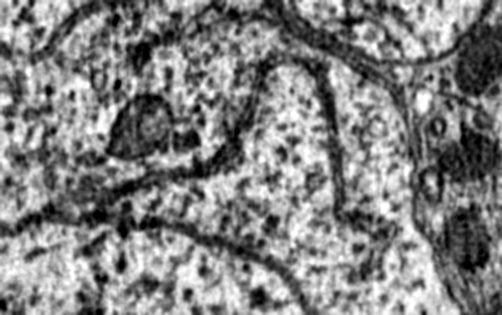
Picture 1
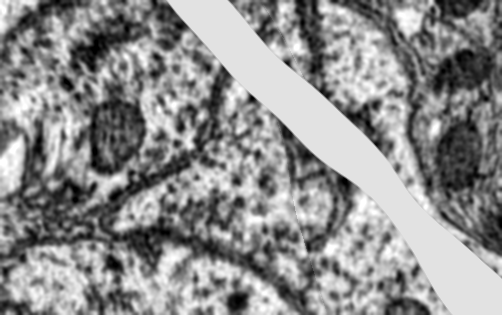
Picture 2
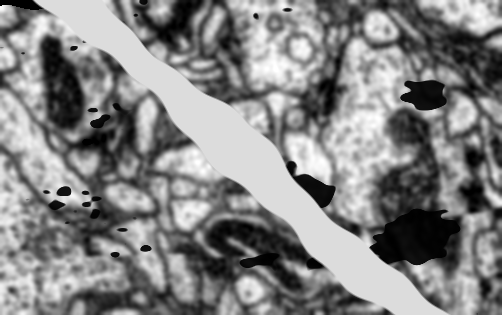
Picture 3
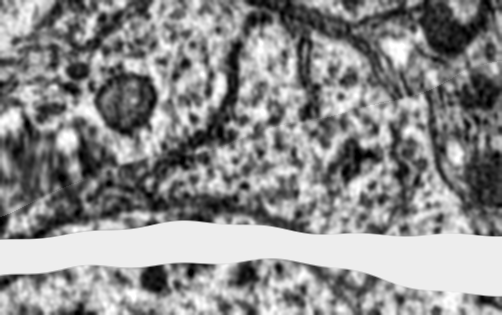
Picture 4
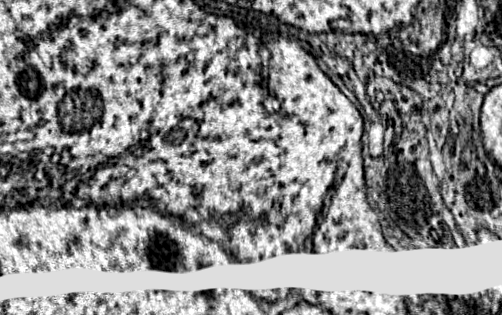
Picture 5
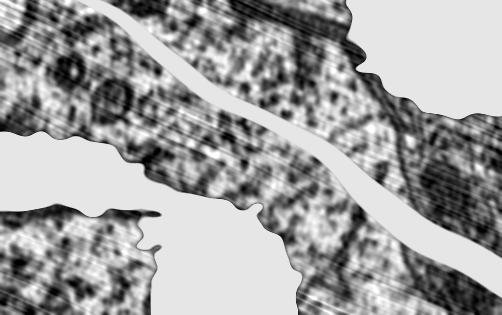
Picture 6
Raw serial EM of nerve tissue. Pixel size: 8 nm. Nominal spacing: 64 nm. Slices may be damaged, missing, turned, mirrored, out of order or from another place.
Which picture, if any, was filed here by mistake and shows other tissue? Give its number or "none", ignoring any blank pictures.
3

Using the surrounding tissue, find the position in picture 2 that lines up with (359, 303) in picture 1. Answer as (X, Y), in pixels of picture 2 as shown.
(331, 263)

